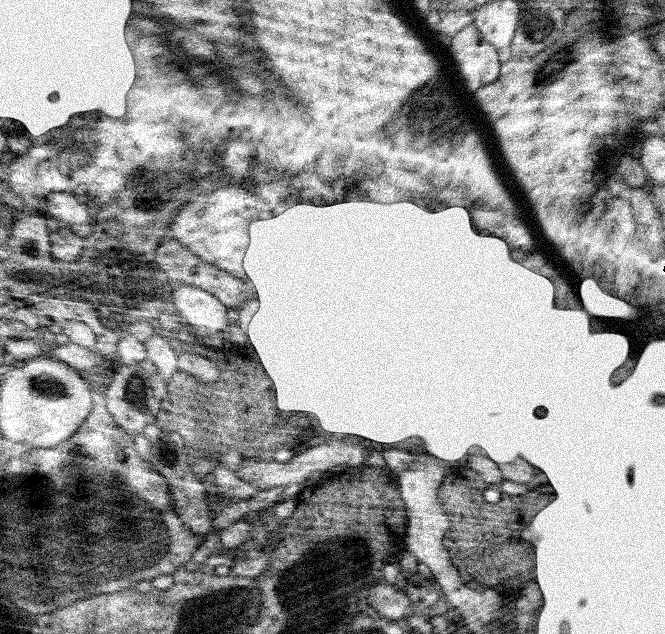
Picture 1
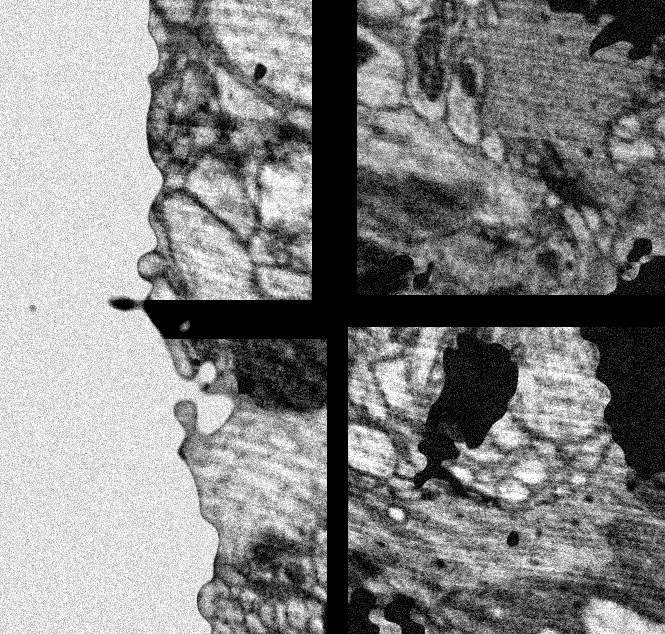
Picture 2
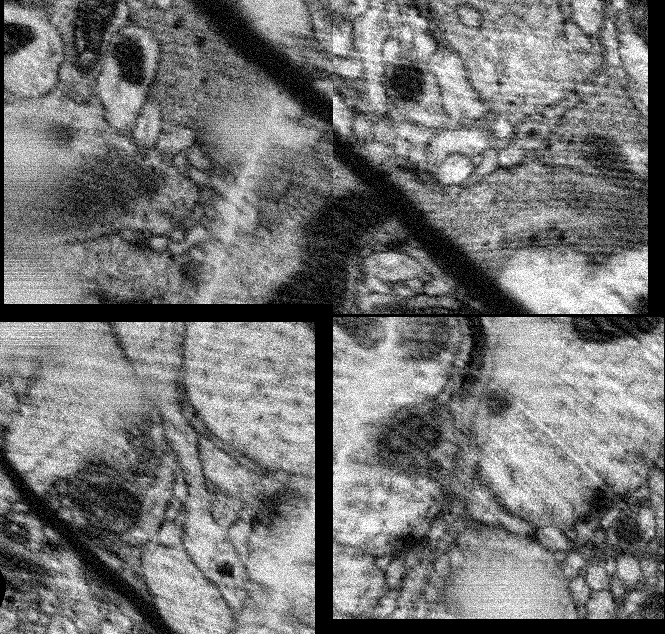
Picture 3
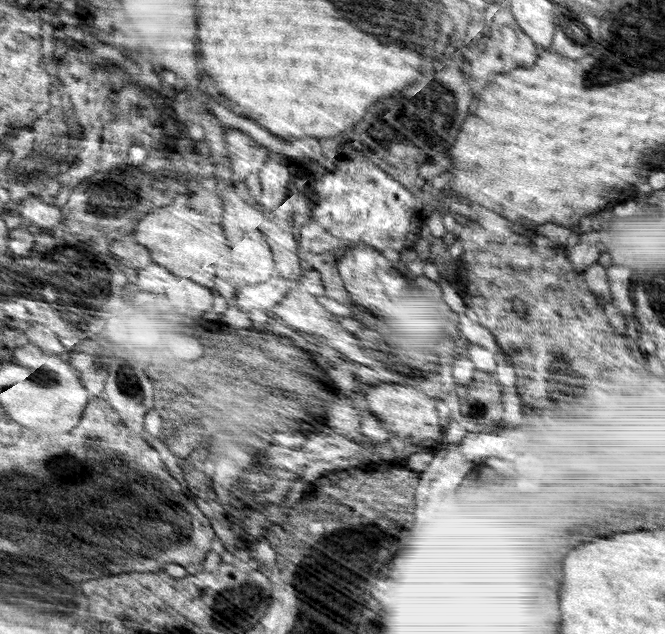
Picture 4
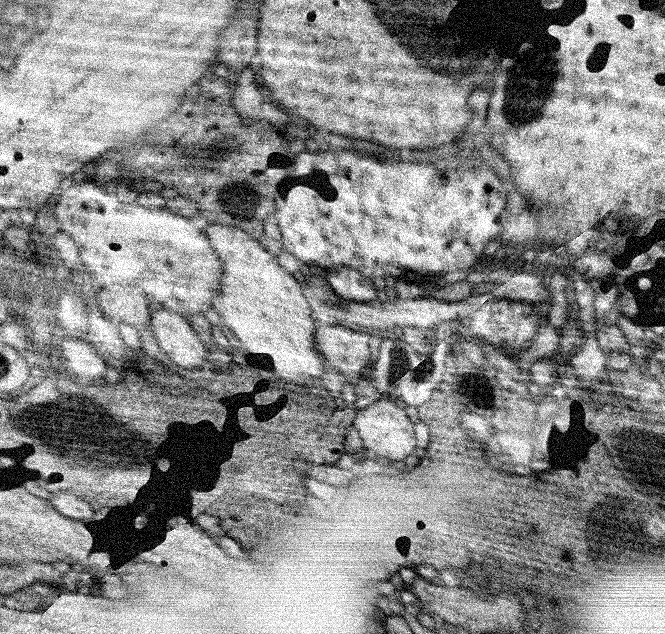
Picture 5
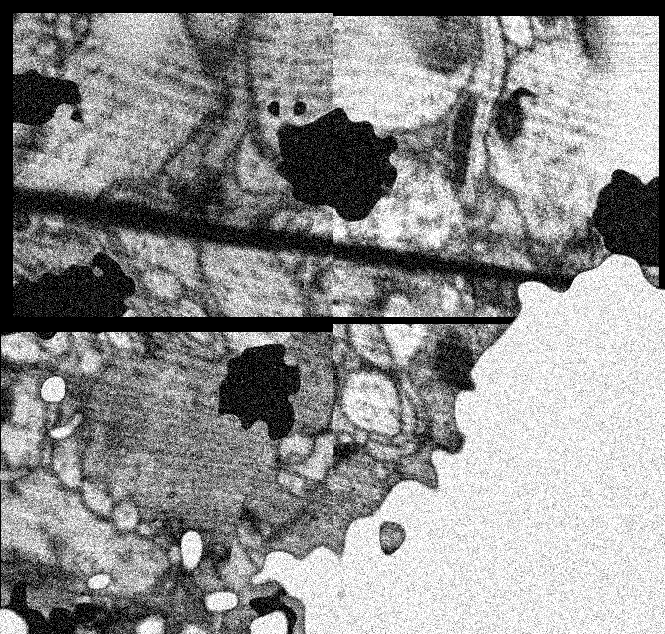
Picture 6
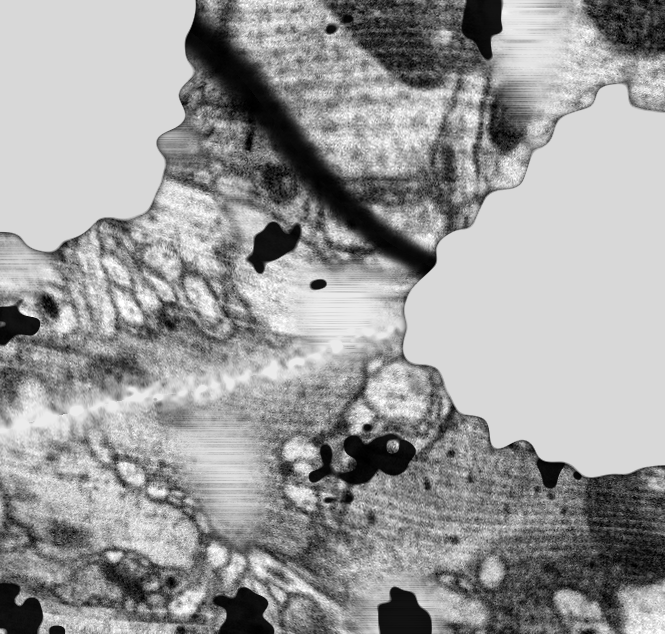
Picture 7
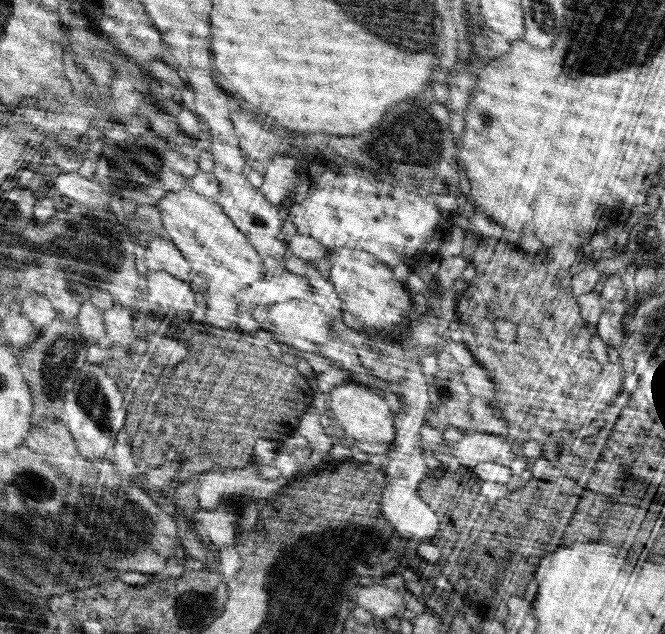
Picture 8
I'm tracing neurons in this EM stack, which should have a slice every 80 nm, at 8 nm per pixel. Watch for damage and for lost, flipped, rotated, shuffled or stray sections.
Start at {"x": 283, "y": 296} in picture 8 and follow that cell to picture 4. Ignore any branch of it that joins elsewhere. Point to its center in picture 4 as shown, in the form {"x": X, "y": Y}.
{"x": 259, "y": 297}

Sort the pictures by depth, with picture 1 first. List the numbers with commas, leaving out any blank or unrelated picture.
1, 4, 8, 3, 2, 6, 7, 5

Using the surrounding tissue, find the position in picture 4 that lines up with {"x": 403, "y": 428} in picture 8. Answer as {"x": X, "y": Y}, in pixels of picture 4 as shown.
{"x": 453, "y": 427}

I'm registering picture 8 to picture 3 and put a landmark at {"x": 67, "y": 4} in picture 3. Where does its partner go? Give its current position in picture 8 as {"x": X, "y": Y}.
{"x": 31, "y": 347}

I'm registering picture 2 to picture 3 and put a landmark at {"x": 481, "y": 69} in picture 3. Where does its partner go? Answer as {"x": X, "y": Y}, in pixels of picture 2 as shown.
{"x": 520, "y": 407}

